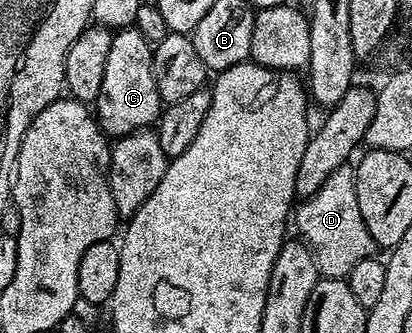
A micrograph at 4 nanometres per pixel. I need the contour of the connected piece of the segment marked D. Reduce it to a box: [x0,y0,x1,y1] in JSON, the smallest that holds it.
[293,170,377,280]

